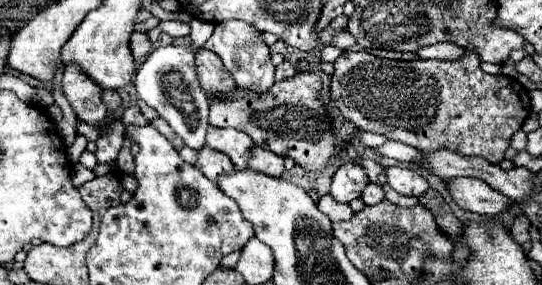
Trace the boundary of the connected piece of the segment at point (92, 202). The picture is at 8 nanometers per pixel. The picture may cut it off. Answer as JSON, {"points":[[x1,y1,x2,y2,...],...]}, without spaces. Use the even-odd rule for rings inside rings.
{"points":[[113,174,107,176,99,176,91,182,85,182,81,188,81,198,85,200,85,204,97,214,101,210,107,210,109,206,117,206,121,204,121,184]]}

